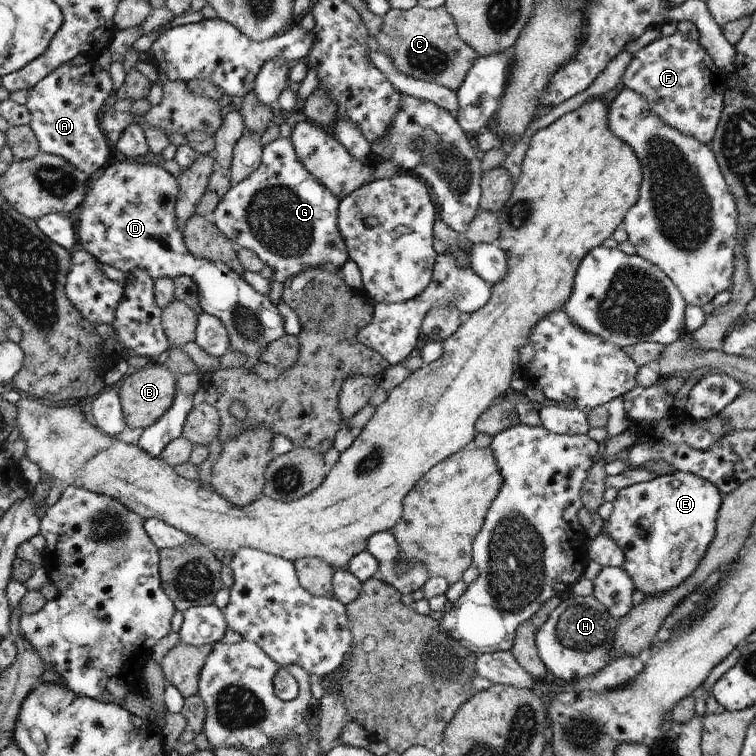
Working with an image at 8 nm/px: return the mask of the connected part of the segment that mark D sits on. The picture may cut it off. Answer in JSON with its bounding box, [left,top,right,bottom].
[76,160,286,372]

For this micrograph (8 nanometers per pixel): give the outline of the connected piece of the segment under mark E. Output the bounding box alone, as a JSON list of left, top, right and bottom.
[601,471,723,598]

